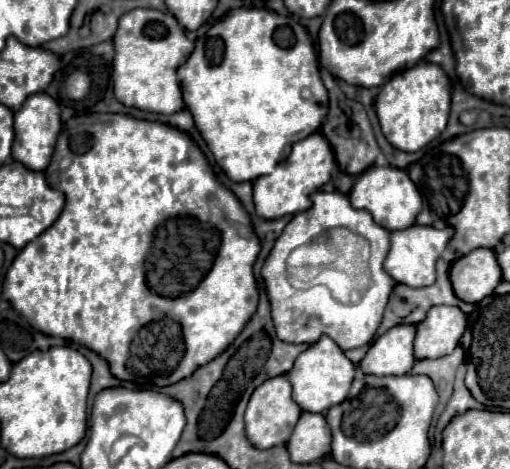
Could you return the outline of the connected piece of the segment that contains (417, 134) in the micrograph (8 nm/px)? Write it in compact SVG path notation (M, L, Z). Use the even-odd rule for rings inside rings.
M432 62L416 66L392 76L376 96L376 114L386 140L404 152L416 152L442 134L450 112L450 80L446 72Z

